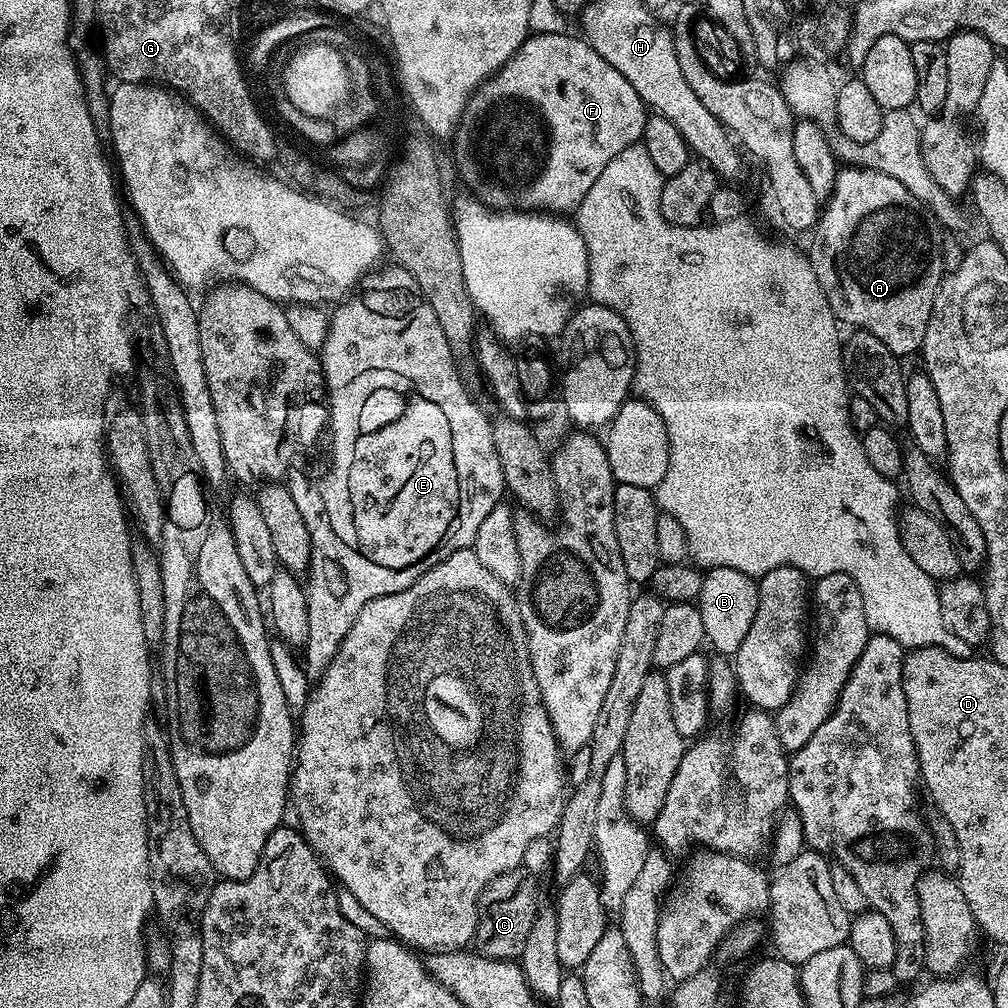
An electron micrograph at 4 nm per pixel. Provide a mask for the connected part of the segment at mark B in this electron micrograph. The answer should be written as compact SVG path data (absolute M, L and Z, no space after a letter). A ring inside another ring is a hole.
M710 568L704 572L704 581L700 591L698 607L702 614L704 639L717 648L724 658L735 657L738 646L742 646L742 638L750 634L750 626L754 623L754 613L758 611L757 581L753 577L729 568Z

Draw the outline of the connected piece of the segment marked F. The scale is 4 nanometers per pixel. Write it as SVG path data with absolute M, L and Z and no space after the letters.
M563 31L529 35L499 72L473 92L460 117L454 133L456 164L461 178L473 188L469 189L489 209L575 213L610 158L622 154L626 146L641 143L646 119L643 98L587 40L564 35Z

